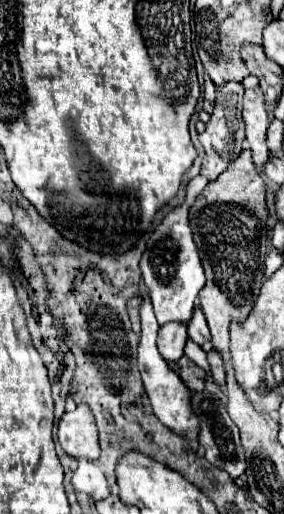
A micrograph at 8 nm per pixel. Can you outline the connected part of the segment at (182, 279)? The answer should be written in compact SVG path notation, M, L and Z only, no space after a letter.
M198 175L190 179L186 185L186 197L184 203L172 209L158 227L150 233L146 241L146 251L140 259L140 269L142 269L142 279L150 291L150 299L154 305L154 313L160 325L178 321L178 323L188 323L198 299L200 289L204 287L204 269L198 257L198 249L192 239L192 229L188 227L188 209L194 203L194 199L200 195L200 191L208 185L208 179Z

